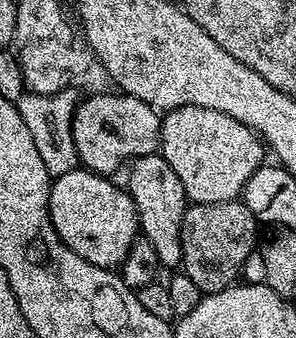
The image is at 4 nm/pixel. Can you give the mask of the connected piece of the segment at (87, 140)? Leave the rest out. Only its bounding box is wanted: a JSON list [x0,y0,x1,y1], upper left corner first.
[72,90,161,177]

